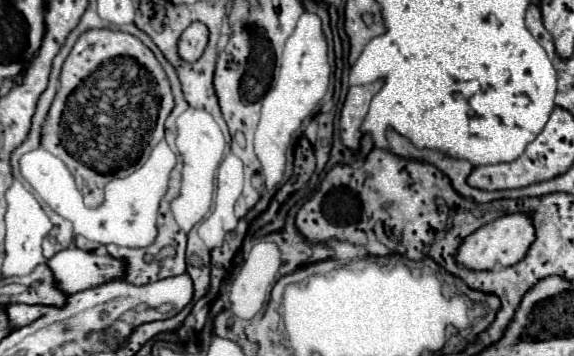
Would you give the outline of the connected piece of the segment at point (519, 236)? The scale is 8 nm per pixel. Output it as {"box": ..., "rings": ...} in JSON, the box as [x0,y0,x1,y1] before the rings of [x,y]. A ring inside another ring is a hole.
{"box":[455,213,535,271],"rings":[[[525,213],[503,215],[483,225],[483,229],[477,229],[475,233],[471,233],[471,237],[465,237],[463,245],[459,245],[459,253],[455,253],[455,261],[473,271],[489,271],[495,267],[495,263],[509,267],[519,263],[525,257],[533,241],[535,241],[535,231],[533,231],[533,223],[529,215]]]}

